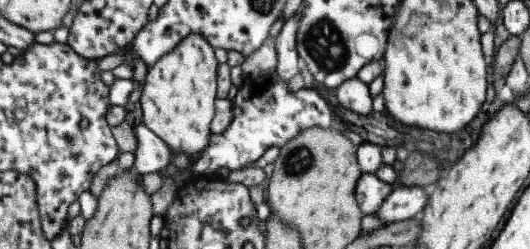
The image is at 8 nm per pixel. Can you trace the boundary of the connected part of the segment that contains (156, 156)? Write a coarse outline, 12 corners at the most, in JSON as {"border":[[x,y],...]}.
{"border":[[144,123],[134,126],[137,148],[132,170],[164,170],[171,148]]}

